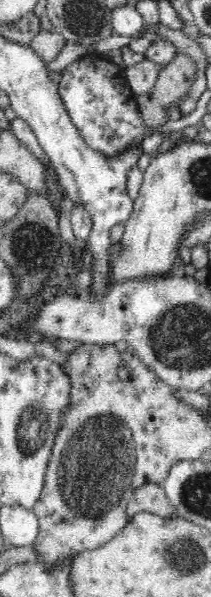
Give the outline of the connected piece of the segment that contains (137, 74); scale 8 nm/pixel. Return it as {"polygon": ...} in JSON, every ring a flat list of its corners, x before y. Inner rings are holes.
{"polygon":[[141,53,141,58,137,58,133,66,125,68,125,80,137,97,144,97,168,64,169,62,157,62,157,58,145,58,145,54]]}

